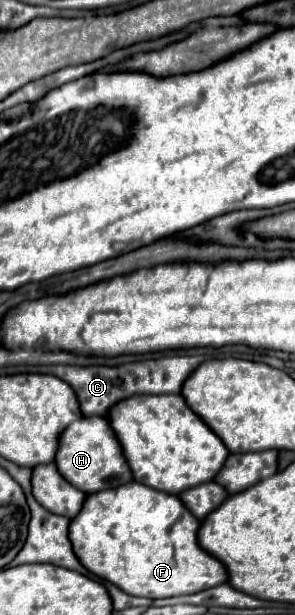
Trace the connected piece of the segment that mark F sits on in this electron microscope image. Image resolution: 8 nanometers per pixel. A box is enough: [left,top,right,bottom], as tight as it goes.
[69,481,227,599]

